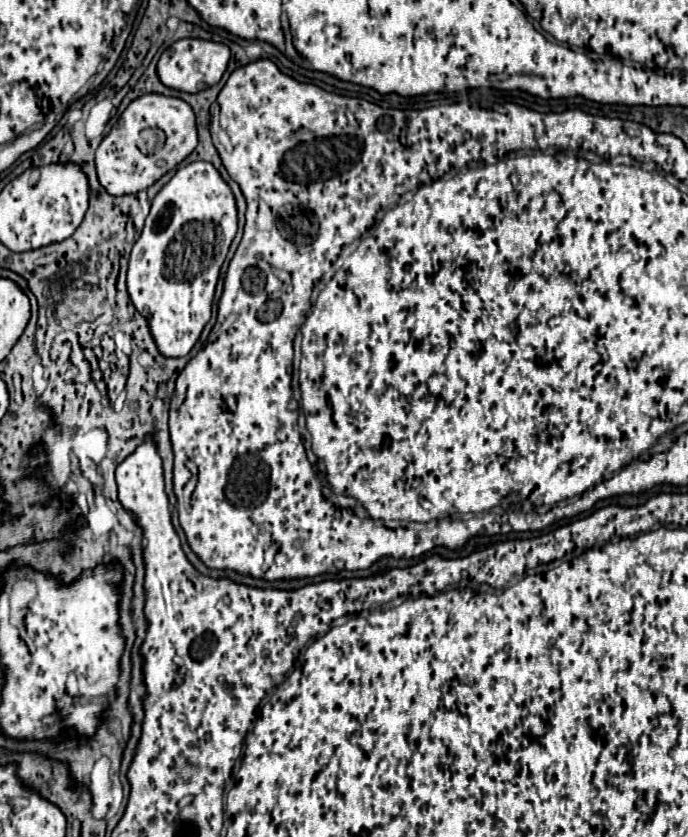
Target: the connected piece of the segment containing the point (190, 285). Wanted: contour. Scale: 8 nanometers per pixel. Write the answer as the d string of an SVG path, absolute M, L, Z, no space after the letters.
M194 161L180 167L154 197L142 235L138 237L130 253L126 287L136 311L148 319L150 335L164 357L184 357L198 341L204 325L210 319L212 297L218 283L220 267L226 259L236 229L238 219L234 195L212 163Z

